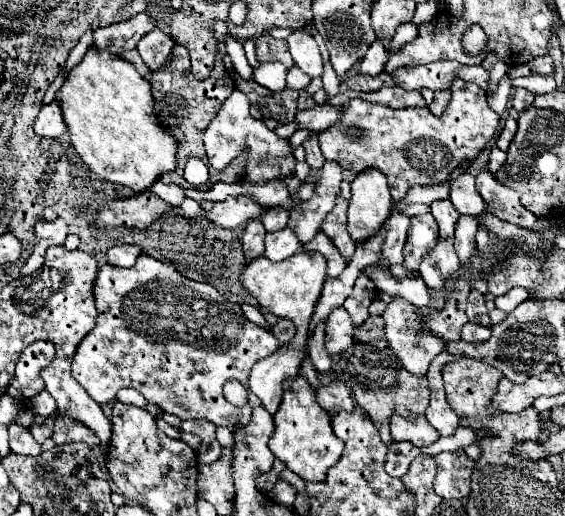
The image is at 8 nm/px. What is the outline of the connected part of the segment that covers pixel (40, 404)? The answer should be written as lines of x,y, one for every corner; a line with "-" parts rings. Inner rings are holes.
42,390
40,394
36,394
36,398
32,398
32,402
28,402
28,408
34,414
46,414
46,416
50,416
50,414
56,412
56,402
54,402
54,398
46,390

